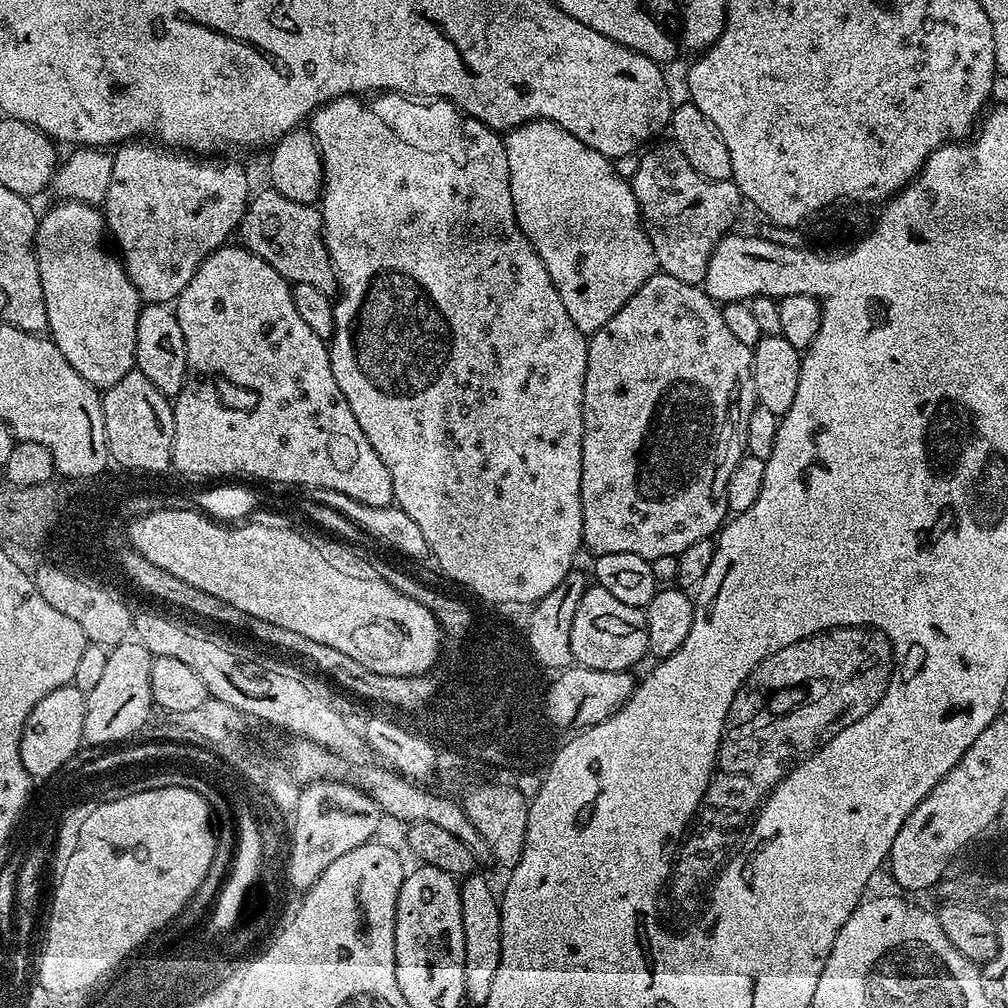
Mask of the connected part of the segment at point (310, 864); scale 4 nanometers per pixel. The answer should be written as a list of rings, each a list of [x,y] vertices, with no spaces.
[[[340,778],[303,785],[292,814],[292,849],[287,849],[286,862],[288,858],[288,880],[299,890],[307,890],[334,858],[342,858],[342,854],[369,843],[382,821],[381,808],[363,787],[343,784]]]

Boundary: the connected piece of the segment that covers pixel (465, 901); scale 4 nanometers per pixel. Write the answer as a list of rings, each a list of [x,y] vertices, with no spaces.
[[[473,874],[460,884],[462,930],[464,931],[464,995],[469,1005],[483,1006],[490,998],[498,958],[502,958],[502,918],[497,893],[492,893],[488,880]]]

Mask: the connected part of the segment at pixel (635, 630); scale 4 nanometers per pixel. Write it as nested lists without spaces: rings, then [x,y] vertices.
[[[599,586],[585,587],[582,602],[574,613],[574,626],[570,626],[570,650],[572,659],[579,667],[627,672],[643,656],[649,655],[646,618],[641,609],[618,602],[610,590]]]

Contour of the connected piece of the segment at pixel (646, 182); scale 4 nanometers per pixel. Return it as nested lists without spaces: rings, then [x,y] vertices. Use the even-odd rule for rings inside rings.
[[[665,142],[657,148],[651,148],[647,149],[648,153],[640,156],[638,174],[634,174],[630,183],[640,207],[644,227],[648,230],[659,271],[670,274],[687,284],[703,285],[716,244],[733,231],[732,223],[740,212],[740,204],[742,205],[740,191],[731,180],[711,180],[698,174],[698,170],[694,170],[690,162],[686,162],[686,154],[682,154],[677,144]]]

